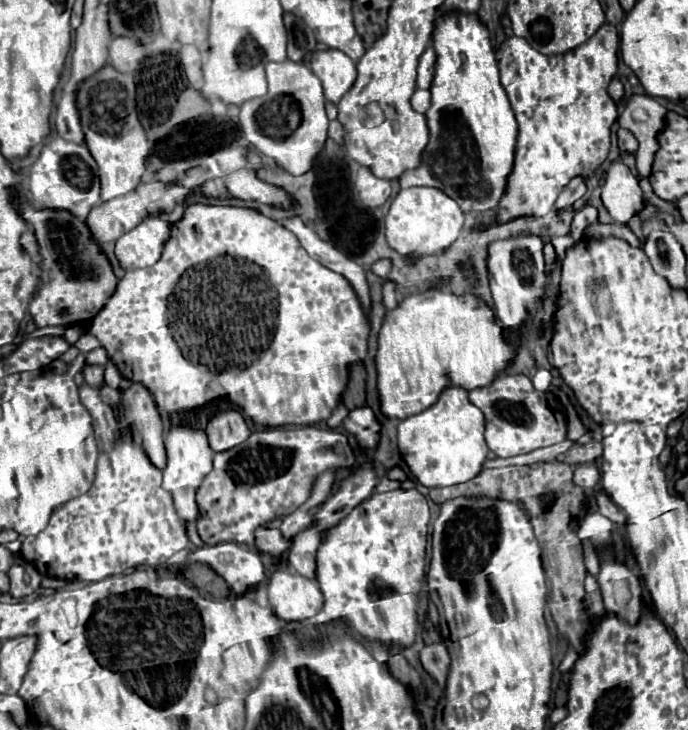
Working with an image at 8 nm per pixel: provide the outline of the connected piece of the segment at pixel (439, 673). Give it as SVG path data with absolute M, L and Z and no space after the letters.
M429 644L425 646L421 652L421 664L425 668L425 672L441 686L445 688L445 680L447 680L447 672L449 672L449 652L443 644Z

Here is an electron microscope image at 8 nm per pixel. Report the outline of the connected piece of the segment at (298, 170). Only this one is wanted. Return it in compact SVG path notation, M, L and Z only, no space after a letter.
M269 62L265 64L269 90L261 98L241 104L239 122L243 136L261 154L273 158L281 168L299 176L309 170L317 152L327 140L329 118L325 114L325 96L319 78L301 62Z

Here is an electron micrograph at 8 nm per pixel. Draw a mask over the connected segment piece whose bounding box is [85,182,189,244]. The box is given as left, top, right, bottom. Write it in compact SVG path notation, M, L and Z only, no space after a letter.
M149 182L149 184L139 184L133 192L113 198L109 202L101 202L91 208L89 216L85 218L85 224L91 232L91 240L97 244L105 242L115 242L121 234L133 230L145 216L159 216L159 212L171 212L177 202L183 202L185 196L189 194L187 188L181 188L173 182Z

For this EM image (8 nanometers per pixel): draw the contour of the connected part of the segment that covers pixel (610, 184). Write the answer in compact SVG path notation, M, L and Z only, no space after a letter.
M615 160L607 170L601 200L609 216L619 224L627 224L645 206L639 180L619 160Z

